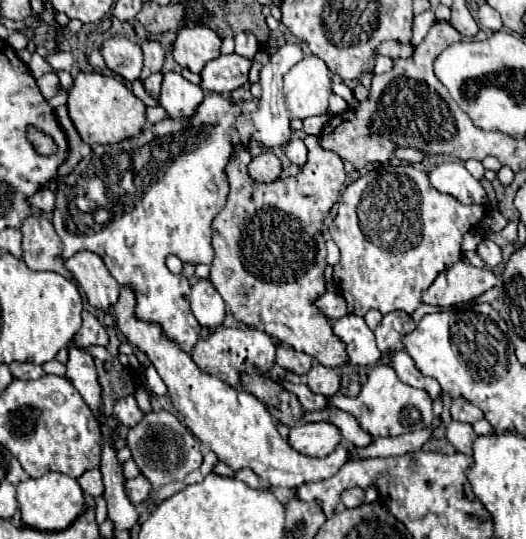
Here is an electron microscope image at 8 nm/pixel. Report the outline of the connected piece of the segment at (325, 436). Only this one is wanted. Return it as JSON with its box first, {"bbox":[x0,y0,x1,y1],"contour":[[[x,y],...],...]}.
{"bbox":[288,423,342,457],"contour":[[[300,423],[290,429],[288,443],[302,455],[326,457],[342,441],[342,435],[332,423]]]}

